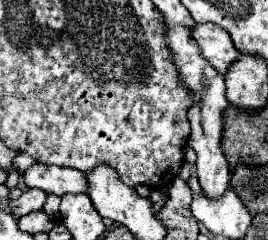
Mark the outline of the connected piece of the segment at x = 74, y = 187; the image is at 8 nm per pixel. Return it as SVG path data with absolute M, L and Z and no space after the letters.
M35 163L23 173L23 179L27 187L37 187L59 197L65 193L85 193L89 189L85 173L71 167Z

